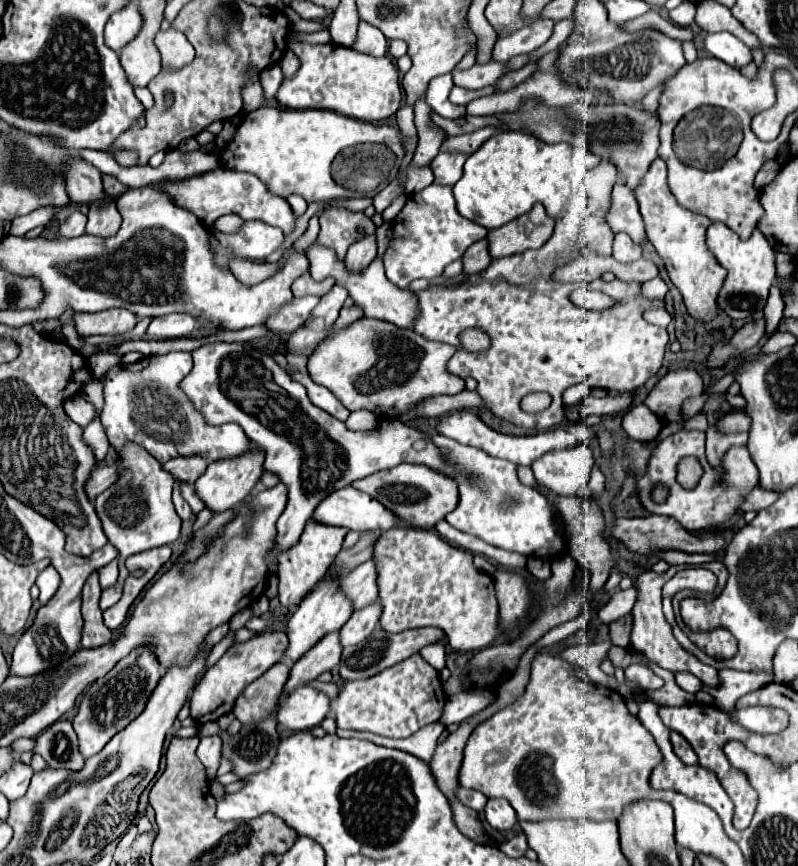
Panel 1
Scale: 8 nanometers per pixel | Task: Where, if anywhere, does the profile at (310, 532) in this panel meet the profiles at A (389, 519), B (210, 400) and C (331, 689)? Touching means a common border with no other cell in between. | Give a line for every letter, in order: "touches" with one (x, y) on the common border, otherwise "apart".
A: touches (330, 525)
B: touches (293, 546)
C: apart

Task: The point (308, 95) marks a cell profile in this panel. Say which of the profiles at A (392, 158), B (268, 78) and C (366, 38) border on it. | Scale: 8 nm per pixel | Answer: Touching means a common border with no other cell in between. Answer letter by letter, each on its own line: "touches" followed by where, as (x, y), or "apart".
A: touches (333, 111)
B: touches (279, 87)
C: touches (367, 53)

